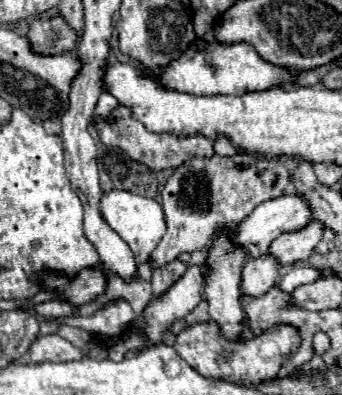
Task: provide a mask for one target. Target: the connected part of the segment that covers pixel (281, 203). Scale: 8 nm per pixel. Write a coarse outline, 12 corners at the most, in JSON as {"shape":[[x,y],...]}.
{"shape":[[300,195],[260,203],[230,241],[252,257],[312,219]]}

